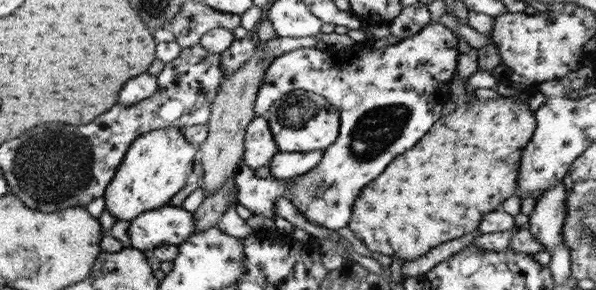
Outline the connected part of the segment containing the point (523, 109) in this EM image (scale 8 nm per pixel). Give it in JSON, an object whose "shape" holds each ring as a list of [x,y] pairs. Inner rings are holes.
{"shape":[[[523,94],[520,97],[515,96],[515,100],[511,97],[499,97],[496,100],[487,98],[487,100],[478,99],[471,103],[460,102],[453,112],[443,115],[439,120],[436,120],[431,130],[411,150],[403,152],[395,160],[392,160],[391,164],[388,164],[387,168],[379,176],[375,177],[375,180],[372,180],[360,190],[359,196],[353,205],[352,220],[347,227],[354,232],[357,238],[366,244],[366,247],[374,255],[381,256],[388,261],[394,257],[408,261],[413,260],[423,256],[423,254],[429,252],[435,246],[439,246],[439,244],[472,233],[480,226],[479,224],[481,224],[483,216],[493,211],[502,210],[502,203],[517,192],[519,164],[521,164],[523,148],[529,144],[529,140],[531,140],[531,136],[535,132],[535,124],[537,124],[535,110],[529,106],[528,99],[529,95]]]}

